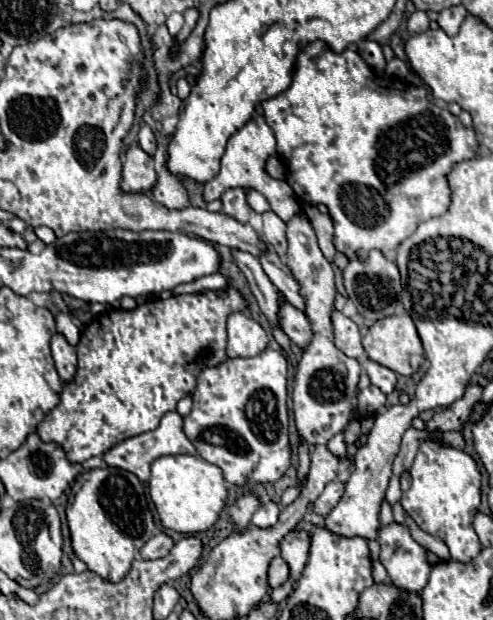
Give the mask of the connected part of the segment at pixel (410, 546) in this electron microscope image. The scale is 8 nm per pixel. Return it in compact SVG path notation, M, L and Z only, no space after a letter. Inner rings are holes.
M398 522L380 526L376 540L380 544L380 562L388 570L388 576L390 576L392 584L396 584L400 588L408 588L410 592L420 592L426 586L428 574L430 574L430 564L426 560L428 550L424 546L420 546L412 538L408 526L406 524L398 524Z

